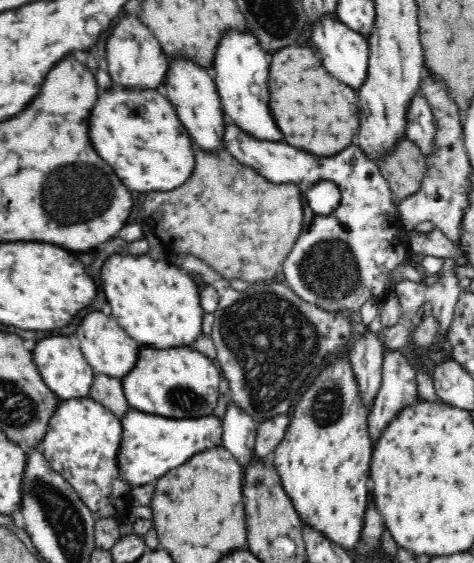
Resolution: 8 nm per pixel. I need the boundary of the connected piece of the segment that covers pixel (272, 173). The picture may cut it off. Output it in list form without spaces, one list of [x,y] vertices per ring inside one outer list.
[[[226,120],[224,132],[224,148],[242,165],[251,168],[254,173],[272,184],[293,184],[299,193],[305,192],[320,180],[332,180],[338,185],[342,198],[336,212],[330,216],[316,216],[312,209],[305,205],[303,208],[303,230],[298,235],[294,246],[283,260],[285,282],[304,302],[318,307],[326,312],[334,312],[347,317],[358,317],[359,311],[373,300],[374,306],[382,304],[389,297],[394,296],[394,270],[402,264],[408,264],[412,252],[408,247],[406,228],[400,223],[398,207],[392,198],[393,192],[382,176],[378,166],[357,147],[356,142],[344,152],[336,156],[316,156],[306,154],[304,150],[292,148],[282,142],[268,142],[256,140],[242,132],[236,124]]]

